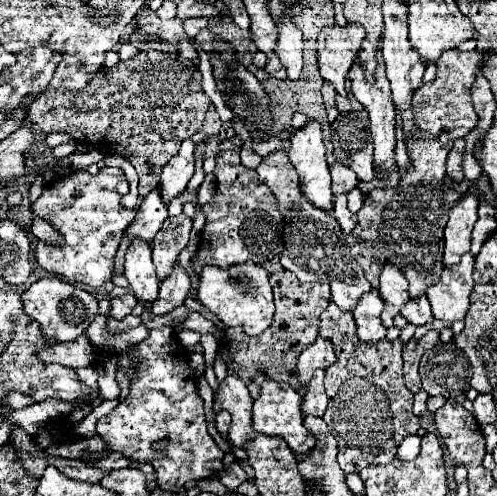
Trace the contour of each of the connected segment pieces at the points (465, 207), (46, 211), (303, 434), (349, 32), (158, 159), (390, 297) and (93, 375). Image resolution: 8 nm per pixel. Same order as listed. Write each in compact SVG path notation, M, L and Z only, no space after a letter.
M467 194L457 200L457 204L449 210L449 222L445 226L445 266L453 266L461 260L465 252L471 248L471 232L477 222L477 206L479 198L475 194Z
M101 168L99 174L77 170L69 176L51 180L37 202L31 204L33 214L47 220L59 234L61 244L49 244L37 240L35 258L37 264L53 274L65 276L73 284L85 284L89 288L101 288L111 280L113 256L121 244L125 228L135 218L135 208L123 208L121 196L129 192L129 182L119 168Z
M265 380L261 384L259 396L253 400L253 428L267 436L283 438L287 442L287 446L293 450L293 454L309 452L315 446L315 438L303 426L301 400L303 400L303 396L297 390L293 390L289 384Z
M355 24L347 26L327 26L317 38L317 60L323 80L331 82L335 90L345 96L345 80L347 72L357 56L361 42L365 38L365 30Z
M191 42L183 44L181 50L169 52L139 52L135 58L119 62L113 68L101 68L99 74L83 90L45 90L29 108L29 122L39 126L43 132L67 132L89 148L101 154L119 154L127 158L139 174L139 194L146 197L159 183L163 166L179 152L183 140L191 138L203 124L205 112L211 106L209 96L201 88L201 72L193 64L195 50Z
M385 264L381 270L381 286L379 286L381 298L385 302L381 320L389 328L393 324L393 318L401 312L401 306L409 302L409 292L407 292L407 280L401 274L401 270L393 264Z
M94 365L87 366L87 368L76 369L77 374L79 374L79 380L87 382L87 386L91 386L91 393L89 397L98 394L98 372Z

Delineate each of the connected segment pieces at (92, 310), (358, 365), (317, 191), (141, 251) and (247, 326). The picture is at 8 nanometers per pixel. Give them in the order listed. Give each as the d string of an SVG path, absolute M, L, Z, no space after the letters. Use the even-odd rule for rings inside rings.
M49 276L49 278L41 278L33 282L31 288L25 290L23 312L29 314L41 326L43 340L55 344L55 342L69 342L77 338L79 334L83 334L99 310L97 310L97 300L93 294L85 292L79 286L67 284L59 280L57 276Z
M329 302L327 310L321 314L319 336L329 338L337 354L337 362L325 370L325 392L329 396L329 406L323 420L337 438L337 462L341 470L351 474L369 464L391 462L399 442L419 430L419 418L411 412L413 394L403 382L403 342L399 338L395 342L383 338L377 344L359 342L353 312L339 310L335 302Z
M309 120L301 130L291 132L289 160L299 174L299 186L303 194L327 212L333 212L331 176L325 160L325 144L321 140L321 126L317 120Z
M139 238L127 248L125 254L125 278L137 300L155 302L159 290L159 278L151 260L151 246Z
M253 262L235 264L227 270L217 266L203 266L197 296L199 302L213 314L217 314L225 326L241 326L249 336L259 336L265 332L265 328L271 326L275 306L269 286L269 274Z

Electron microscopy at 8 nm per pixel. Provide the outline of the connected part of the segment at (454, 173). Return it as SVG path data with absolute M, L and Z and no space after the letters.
M459 138L459 140L455 140L453 150L451 150L449 156L447 156L447 176L453 178L455 182L461 182L461 180L465 178L465 176L463 176L463 168L461 168L463 150L465 150L465 140Z

